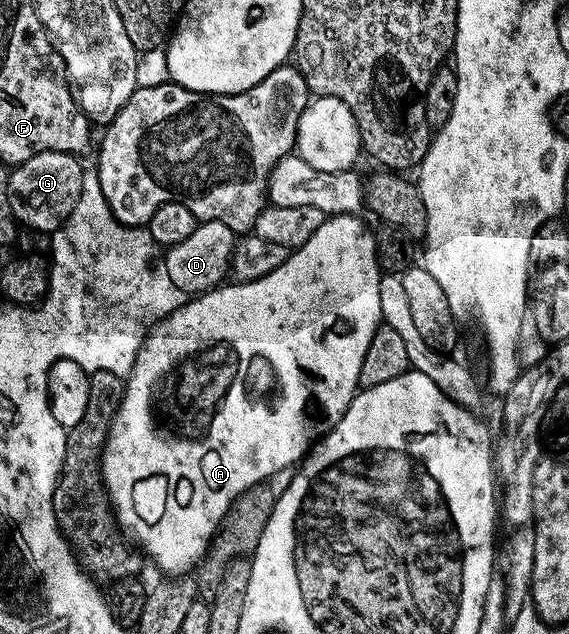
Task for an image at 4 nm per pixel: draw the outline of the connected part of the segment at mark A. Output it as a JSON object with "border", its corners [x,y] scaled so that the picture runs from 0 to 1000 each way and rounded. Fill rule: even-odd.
{"border":[[[626,336],[575,341],[569,352],[559,355],[552,374],[518,391],[506,409],[489,424],[482,424],[482,431],[467,431],[467,437],[438,446],[408,443],[401,446],[402,453],[385,450],[371,459],[332,470],[313,489],[274,511],[253,535],[239,573],[223,587],[218,625],[183,703],[176,743],[183,748],[183,773],[197,797],[204,830],[265,886],[269,882],[290,901],[290,909],[329,909],[369,868],[373,849],[387,823],[401,817],[409,790],[432,778],[432,771],[489,746],[489,740],[525,732],[550,700],[601,659],[619,628],[629,621],[636,563],[643,563],[650,532],[657,532],[657,525],[671,514],[671,468],[664,465],[671,423],[668,407],[661,404],[661,371],[647,366],[645,355],[633,342]]]}

